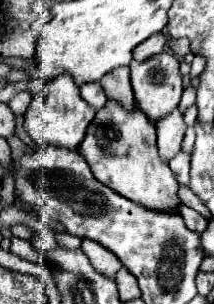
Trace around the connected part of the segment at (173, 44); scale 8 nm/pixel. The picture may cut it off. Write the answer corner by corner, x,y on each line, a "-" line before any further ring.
187,38
169,40
169,48
171,48
171,52
173,52
177,58
179,58
179,56
185,56
185,54
191,52
191,48
189,48
189,40
187,40

